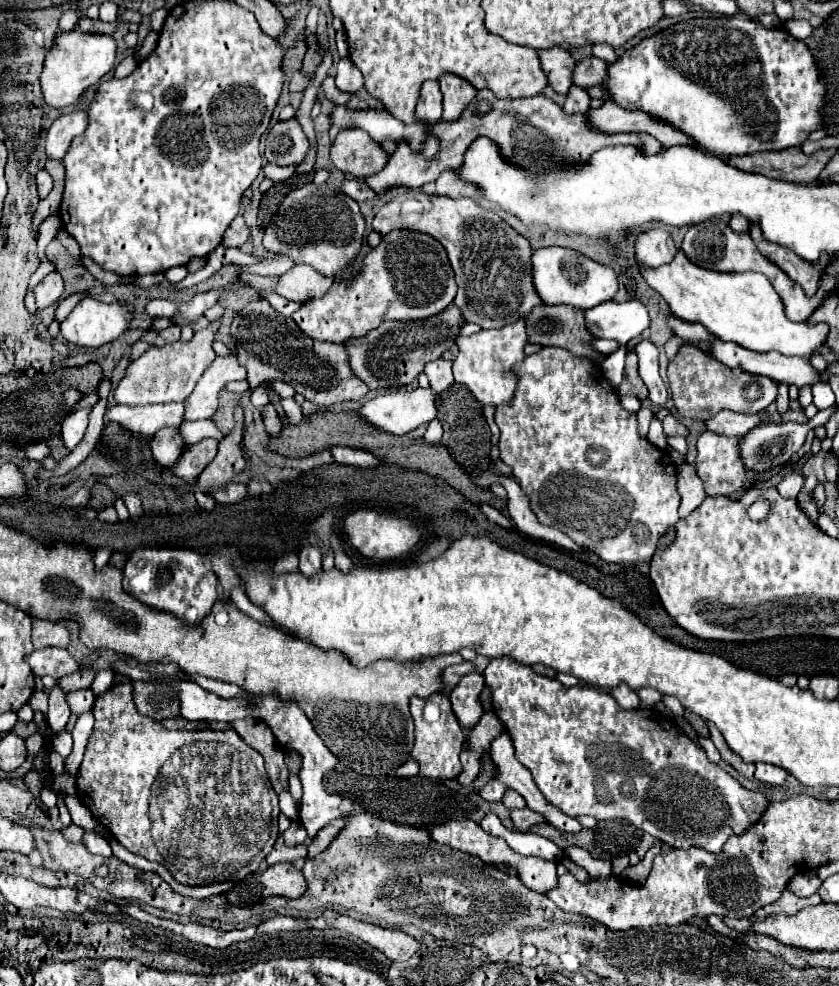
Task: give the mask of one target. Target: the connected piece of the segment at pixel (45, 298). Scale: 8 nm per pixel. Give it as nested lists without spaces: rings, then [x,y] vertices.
[[[52,272],[48,274],[36,288],[34,288],[34,294],[36,294],[36,306],[38,308],[46,308],[54,302],[60,300],[64,292],[64,280],[58,272]]]

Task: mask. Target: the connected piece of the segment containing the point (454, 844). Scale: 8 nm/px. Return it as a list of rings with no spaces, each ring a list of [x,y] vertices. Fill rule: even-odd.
[[[470,818],[438,824],[436,828],[432,828],[432,838],[450,848],[478,856],[480,860],[490,864],[502,864],[502,848],[510,848],[504,838],[486,834],[480,824]]]

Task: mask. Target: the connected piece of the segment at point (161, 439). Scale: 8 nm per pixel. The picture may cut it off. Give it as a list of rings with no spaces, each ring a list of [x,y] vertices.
[[[180,426],[160,428],[154,434],[150,448],[152,448],[152,456],[154,456],[156,462],[160,462],[162,466],[172,466],[178,460],[182,448],[184,448]]]

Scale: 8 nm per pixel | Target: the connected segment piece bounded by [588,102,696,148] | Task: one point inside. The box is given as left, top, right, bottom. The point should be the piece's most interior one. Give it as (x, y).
(610, 118)

